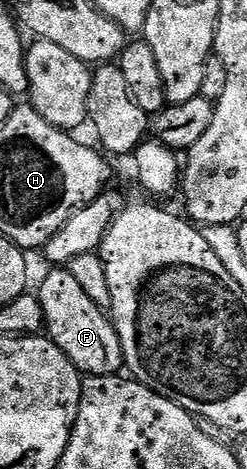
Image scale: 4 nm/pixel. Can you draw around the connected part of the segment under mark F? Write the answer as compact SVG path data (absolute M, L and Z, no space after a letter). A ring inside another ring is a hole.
M54 267L36 290L40 307L44 311L45 328L48 336L66 358L83 374L92 377L108 377L123 368L122 344L114 322L103 310L99 309L80 288L80 283L72 279L69 268ZM50 329L50 330L49 330ZM119 368L119 369L118 369Z

